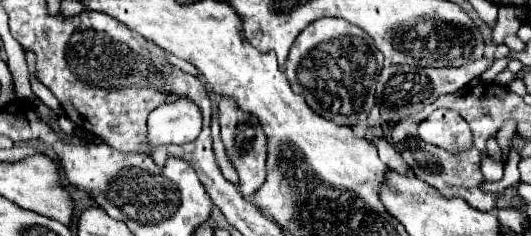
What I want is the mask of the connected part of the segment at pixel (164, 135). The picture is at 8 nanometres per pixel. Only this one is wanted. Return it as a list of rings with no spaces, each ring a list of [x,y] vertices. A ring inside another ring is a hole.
[[[186,96],[166,100],[148,116],[150,144],[182,144],[200,134],[200,108]]]

